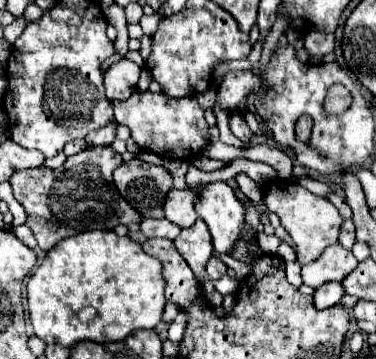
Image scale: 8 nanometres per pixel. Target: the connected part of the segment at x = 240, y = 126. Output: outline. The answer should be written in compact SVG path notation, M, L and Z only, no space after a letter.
M240 102L240 104L238 104L240 112L232 114L232 118L230 118L230 130L232 130L232 134L234 134L236 138L240 138L242 142L250 142L250 138L252 138L250 128L248 128L246 122L242 120L242 110L246 108L246 104L248 104L248 102Z

